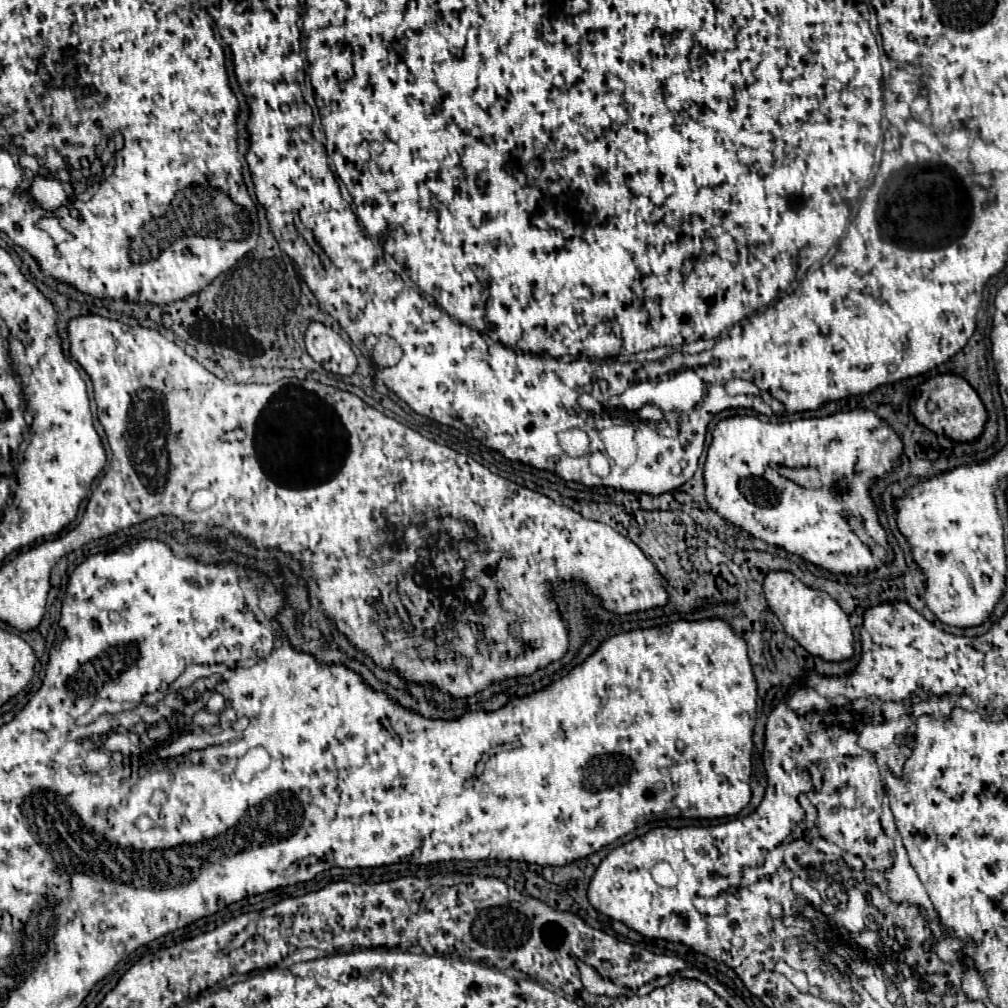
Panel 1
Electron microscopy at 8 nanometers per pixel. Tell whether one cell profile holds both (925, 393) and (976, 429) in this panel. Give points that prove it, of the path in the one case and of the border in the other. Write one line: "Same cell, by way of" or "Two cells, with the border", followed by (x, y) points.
Same cell, by way of (933, 393), (950, 416), (965, 430)

